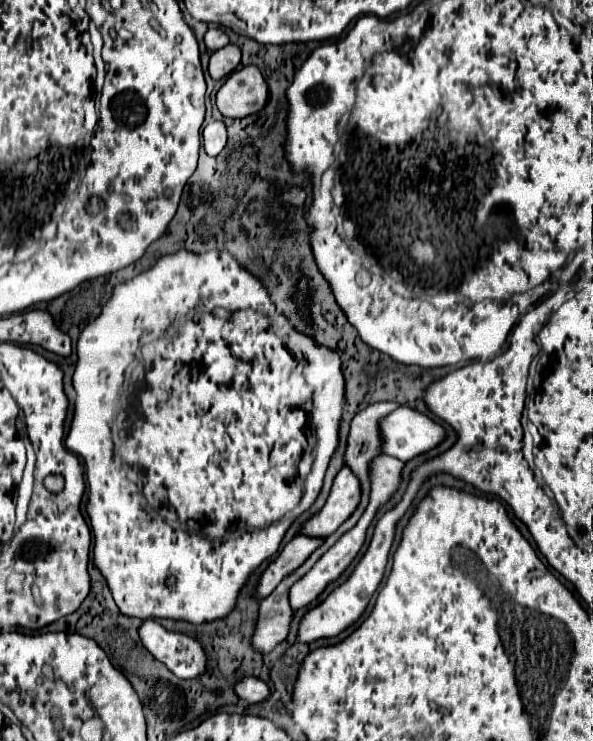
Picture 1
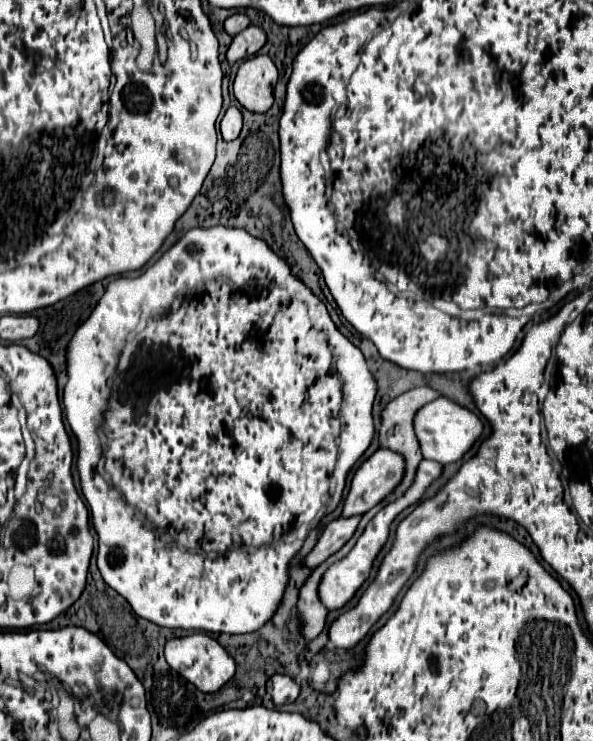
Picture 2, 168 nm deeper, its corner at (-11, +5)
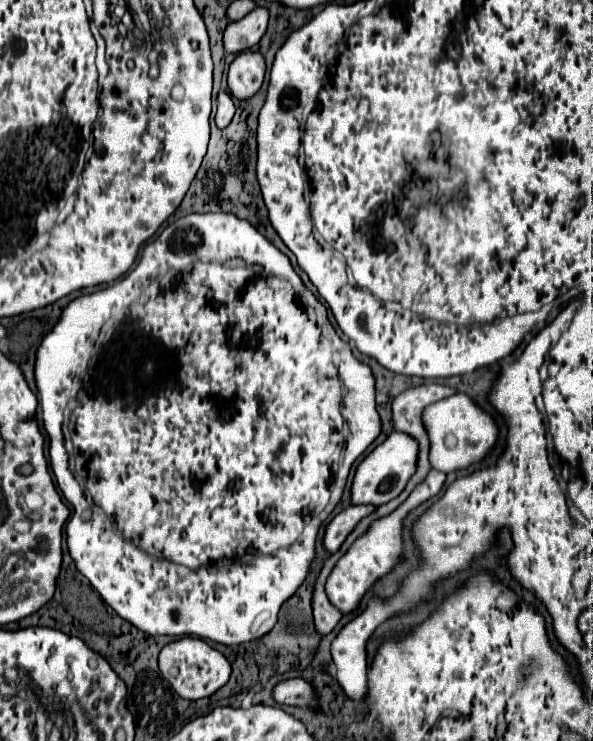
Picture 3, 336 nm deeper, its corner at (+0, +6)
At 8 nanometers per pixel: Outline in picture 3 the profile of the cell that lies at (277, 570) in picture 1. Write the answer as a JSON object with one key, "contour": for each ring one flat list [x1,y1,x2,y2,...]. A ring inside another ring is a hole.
{"contour":[[356,504,356,506,348,506,346,510,342,510,338,516,334,516,334,520,328,524,326,534,324,534,324,546,330,552,336,552,342,542,346,540,346,536,356,528,356,524,372,514,376,510,376,506,372,504]]}

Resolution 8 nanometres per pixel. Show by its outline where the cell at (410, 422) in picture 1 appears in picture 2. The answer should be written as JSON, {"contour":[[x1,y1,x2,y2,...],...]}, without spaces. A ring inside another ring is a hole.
{"contour":[[439,397,439,399,423,405,415,413,413,427,415,427,415,435,419,439,419,449,421,449,423,457,439,461,441,465,447,465,447,463,461,459,483,431,483,425,475,413,467,411,465,407,453,403,445,397]]}

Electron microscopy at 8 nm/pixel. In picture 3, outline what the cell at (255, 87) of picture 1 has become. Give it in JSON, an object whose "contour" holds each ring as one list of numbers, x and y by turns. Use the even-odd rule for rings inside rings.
{"contour":[[240,52,230,64,228,72,230,92,240,100,254,96,262,86,264,72,266,66,264,66,264,56,260,52]]}

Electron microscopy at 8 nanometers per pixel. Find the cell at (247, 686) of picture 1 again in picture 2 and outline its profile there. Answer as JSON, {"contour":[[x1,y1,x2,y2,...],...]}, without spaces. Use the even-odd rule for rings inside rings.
{"contour":[[273,675,269,681,267,681,267,693,271,695,273,703,275,705,283,705,283,703,293,703,299,695,299,687,297,683,287,677,287,675]]}

